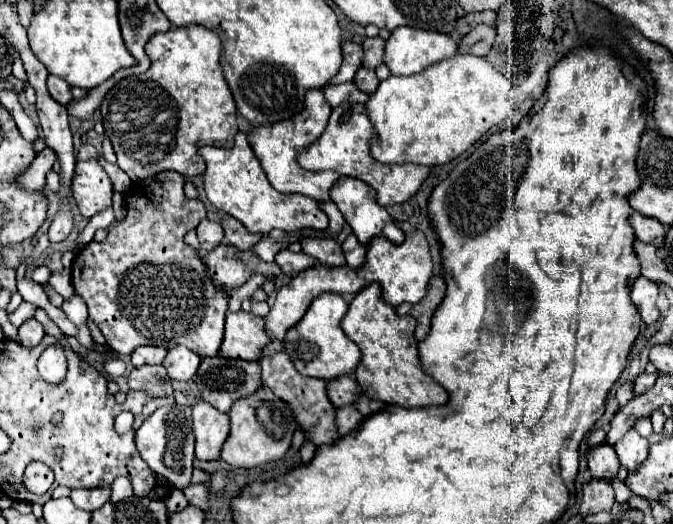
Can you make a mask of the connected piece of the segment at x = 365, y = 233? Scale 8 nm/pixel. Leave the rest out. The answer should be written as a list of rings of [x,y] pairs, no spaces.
[[[341,176],[339,184],[335,184],[335,188],[331,188],[329,194],[331,194],[331,200],[337,204],[337,208],[341,210],[343,218],[347,220],[347,224],[353,228],[353,234],[359,236],[361,244],[369,244],[369,240],[375,238],[375,236],[385,236],[385,238],[389,238],[395,244],[403,242],[403,238],[405,238],[403,232],[393,224],[393,220],[387,214],[387,210],[375,202],[377,198],[375,198],[375,190],[371,186],[363,184],[357,178]]]

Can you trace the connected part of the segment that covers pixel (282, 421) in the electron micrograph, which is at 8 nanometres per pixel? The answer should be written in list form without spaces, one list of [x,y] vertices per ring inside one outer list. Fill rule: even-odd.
[[[261,386],[251,396],[239,398],[231,410],[231,432],[221,448],[221,458],[235,468],[253,468],[271,460],[279,460],[291,446],[297,420],[287,402],[279,400],[267,386]]]

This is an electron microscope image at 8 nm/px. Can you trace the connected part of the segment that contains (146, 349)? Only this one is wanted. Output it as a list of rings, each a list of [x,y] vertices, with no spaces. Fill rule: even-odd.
[[[139,346],[131,354],[131,362],[133,362],[133,366],[161,364],[165,356],[167,356],[167,350],[163,350],[163,348],[157,348],[157,346]]]

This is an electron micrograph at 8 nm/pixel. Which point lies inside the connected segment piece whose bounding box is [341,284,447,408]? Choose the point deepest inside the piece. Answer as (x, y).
(389, 370)

